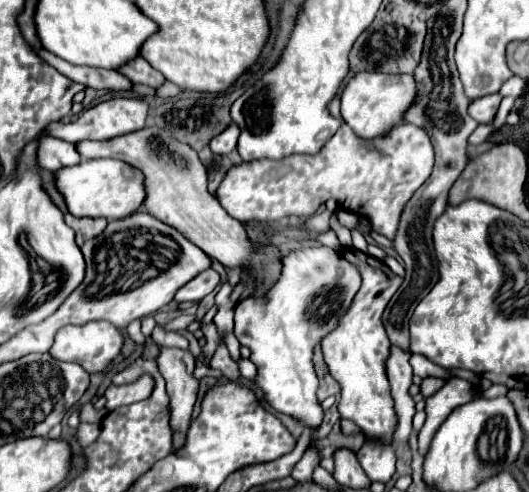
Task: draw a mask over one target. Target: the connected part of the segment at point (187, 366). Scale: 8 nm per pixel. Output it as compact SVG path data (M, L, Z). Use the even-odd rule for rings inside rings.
M163 347L155 357L159 373L167 381L167 393L171 397L171 431L175 451L183 445L185 433L191 421L191 411L197 401L199 381L193 377L195 357L187 349Z

